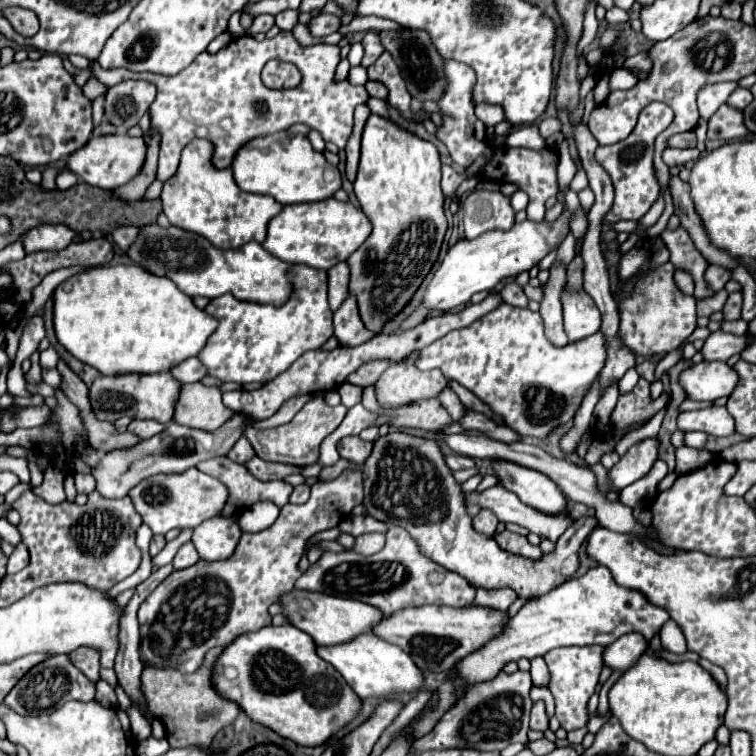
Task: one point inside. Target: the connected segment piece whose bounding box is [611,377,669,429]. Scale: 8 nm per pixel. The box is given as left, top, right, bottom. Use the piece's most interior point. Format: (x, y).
(636, 406)

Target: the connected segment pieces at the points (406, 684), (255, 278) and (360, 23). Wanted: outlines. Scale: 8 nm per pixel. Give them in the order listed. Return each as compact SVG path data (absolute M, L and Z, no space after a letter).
M363 633L357 639L339 643L335 647L317 647L317 655L327 663L331 663L361 699L363 697L389 699L401 693L415 693L417 689L421 689L423 683L423 675L411 661L411 657L405 651L399 651L399 647L375 637L373 633Z
M149 223L139 229L135 243L131 243L125 255L149 273L171 279L189 297L201 295L215 299L231 291L241 301L281 305L293 291L287 275L287 267L291 265L265 251L257 241L249 241L239 249L219 249L205 237L189 233L181 227L161 227L157 223Z
M355 17L349 25L343 25L341 31L343 35L347 33L353 33L353 31L383 31L383 29L393 29L393 31L399 31L401 27L397 23L393 23L391 19L383 19L383 17Z

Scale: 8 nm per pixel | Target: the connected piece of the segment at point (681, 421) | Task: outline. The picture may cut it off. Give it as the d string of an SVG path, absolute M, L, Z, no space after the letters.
M711 405L699 411L685 411L677 419L681 431L703 431L715 437L727 437L735 431L735 421L725 407Z

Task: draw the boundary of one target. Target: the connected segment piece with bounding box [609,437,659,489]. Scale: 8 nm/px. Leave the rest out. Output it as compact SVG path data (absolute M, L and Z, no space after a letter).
M659 437L643 439L637 445L631 445L627 453L621 457L621 461L609 471L613 487L625 489L627 485L645 477L653 467L653 463L657 461L657 449L659 449Z

